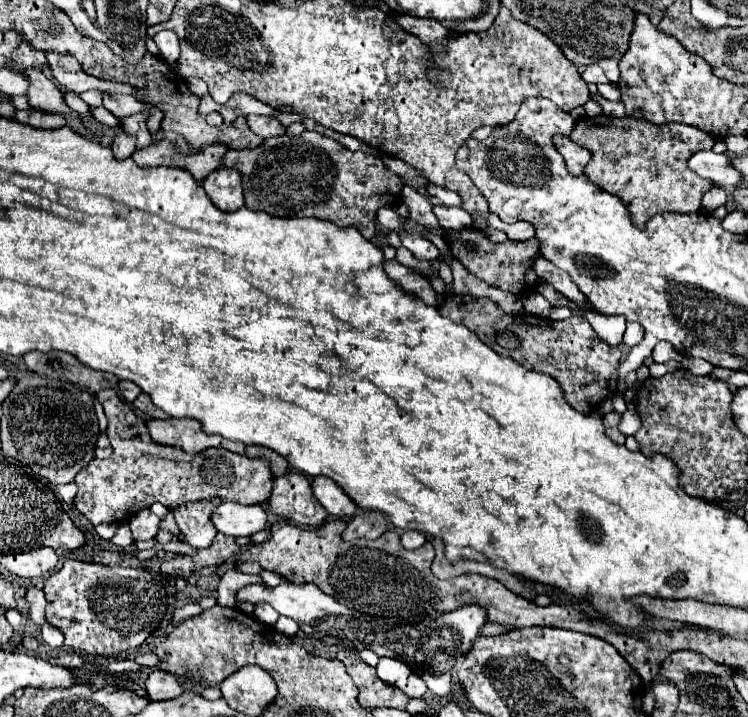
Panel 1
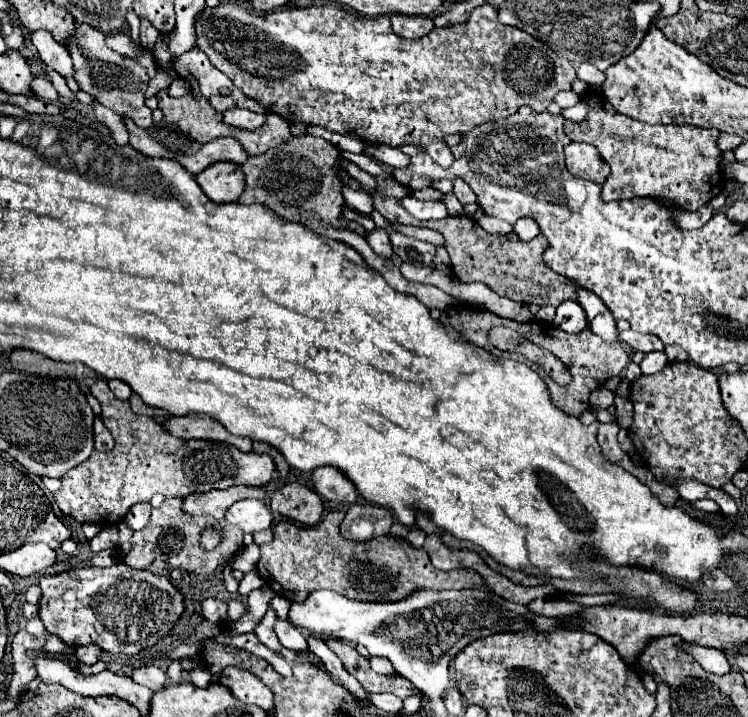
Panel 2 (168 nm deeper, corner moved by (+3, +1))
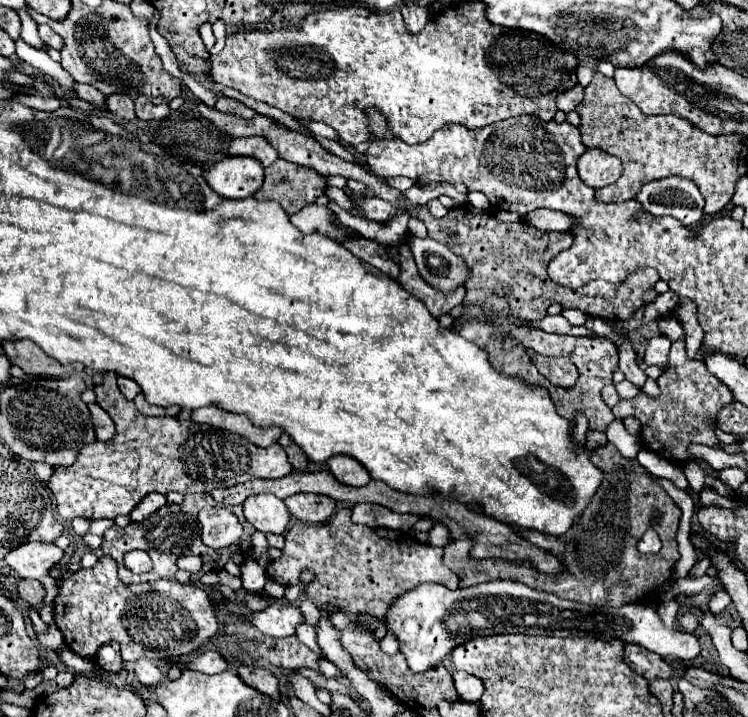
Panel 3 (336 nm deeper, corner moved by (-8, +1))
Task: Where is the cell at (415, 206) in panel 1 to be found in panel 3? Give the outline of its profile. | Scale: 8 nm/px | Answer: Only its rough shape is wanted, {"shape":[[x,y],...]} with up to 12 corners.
{"shape":[[296,119],[315,134],[335,141],[338,133],[322,122]]}

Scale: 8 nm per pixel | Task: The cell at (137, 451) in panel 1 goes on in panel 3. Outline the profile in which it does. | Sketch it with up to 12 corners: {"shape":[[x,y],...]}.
{"shape":[[116,373],[94,387],[114,439],[54,467],[64,521],[128,515],[292,471],[286,451],[146,417]]}

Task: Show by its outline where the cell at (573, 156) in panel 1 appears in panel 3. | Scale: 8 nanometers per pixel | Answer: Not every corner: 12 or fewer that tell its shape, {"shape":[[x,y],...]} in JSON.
{"shape":[[588,149],[578,173],[588,187],[600,189],[620,177],[622,161]]}

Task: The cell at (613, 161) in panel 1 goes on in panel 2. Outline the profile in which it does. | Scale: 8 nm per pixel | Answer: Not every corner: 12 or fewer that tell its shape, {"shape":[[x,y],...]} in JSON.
{"shape":[[601,95],[571,141],[611,167],[605,201],[695,211],[721,191],[717,129],[645,125]]}

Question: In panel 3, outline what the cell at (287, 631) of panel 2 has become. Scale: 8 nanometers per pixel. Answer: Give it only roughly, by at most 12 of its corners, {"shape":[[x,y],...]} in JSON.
{"shape":[[310,625],[296,629],[298,637],[310,649],[320,653],[316,643],[316,631]]}

